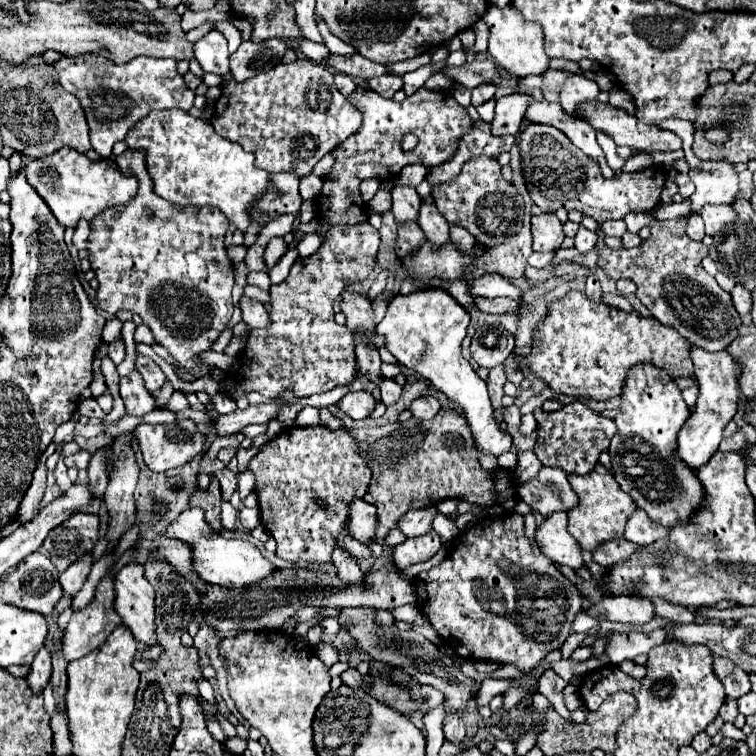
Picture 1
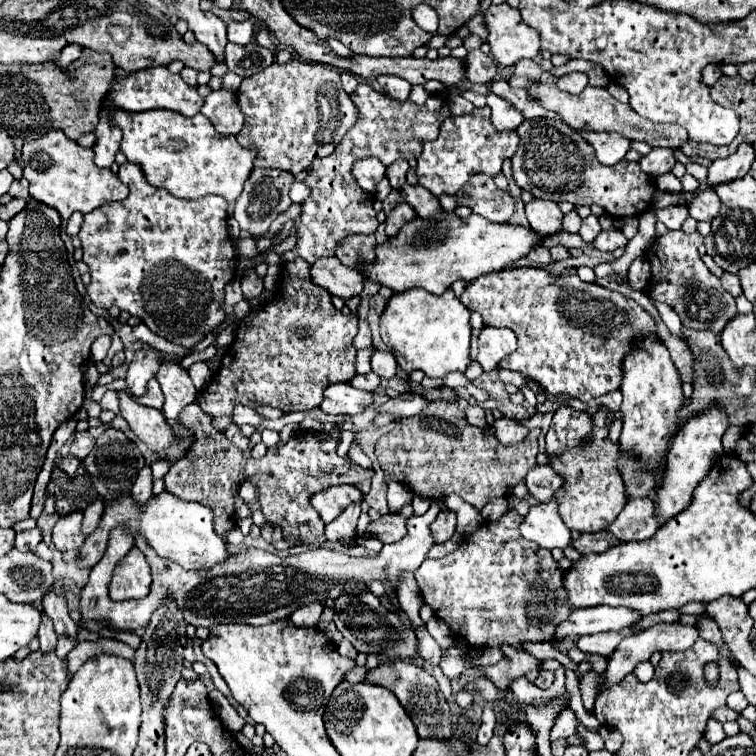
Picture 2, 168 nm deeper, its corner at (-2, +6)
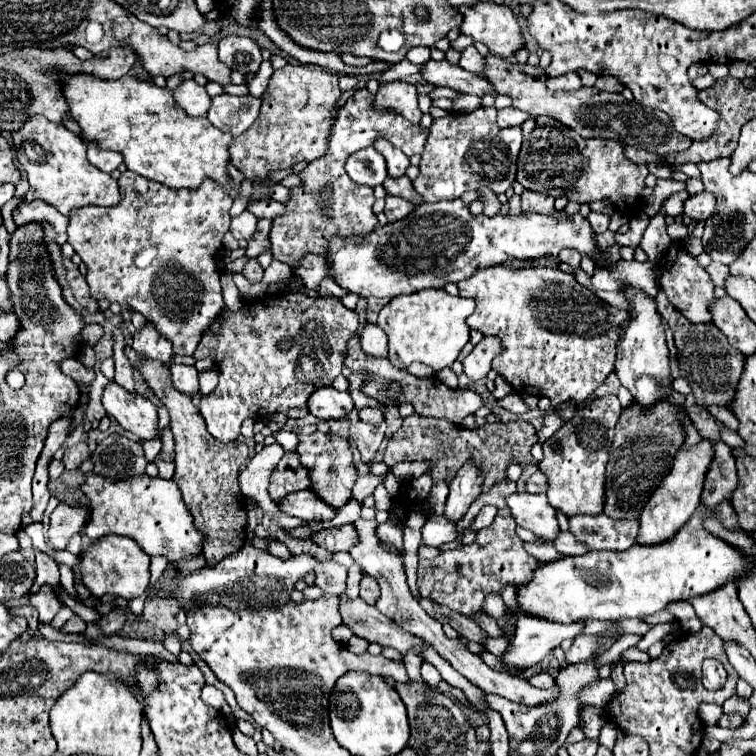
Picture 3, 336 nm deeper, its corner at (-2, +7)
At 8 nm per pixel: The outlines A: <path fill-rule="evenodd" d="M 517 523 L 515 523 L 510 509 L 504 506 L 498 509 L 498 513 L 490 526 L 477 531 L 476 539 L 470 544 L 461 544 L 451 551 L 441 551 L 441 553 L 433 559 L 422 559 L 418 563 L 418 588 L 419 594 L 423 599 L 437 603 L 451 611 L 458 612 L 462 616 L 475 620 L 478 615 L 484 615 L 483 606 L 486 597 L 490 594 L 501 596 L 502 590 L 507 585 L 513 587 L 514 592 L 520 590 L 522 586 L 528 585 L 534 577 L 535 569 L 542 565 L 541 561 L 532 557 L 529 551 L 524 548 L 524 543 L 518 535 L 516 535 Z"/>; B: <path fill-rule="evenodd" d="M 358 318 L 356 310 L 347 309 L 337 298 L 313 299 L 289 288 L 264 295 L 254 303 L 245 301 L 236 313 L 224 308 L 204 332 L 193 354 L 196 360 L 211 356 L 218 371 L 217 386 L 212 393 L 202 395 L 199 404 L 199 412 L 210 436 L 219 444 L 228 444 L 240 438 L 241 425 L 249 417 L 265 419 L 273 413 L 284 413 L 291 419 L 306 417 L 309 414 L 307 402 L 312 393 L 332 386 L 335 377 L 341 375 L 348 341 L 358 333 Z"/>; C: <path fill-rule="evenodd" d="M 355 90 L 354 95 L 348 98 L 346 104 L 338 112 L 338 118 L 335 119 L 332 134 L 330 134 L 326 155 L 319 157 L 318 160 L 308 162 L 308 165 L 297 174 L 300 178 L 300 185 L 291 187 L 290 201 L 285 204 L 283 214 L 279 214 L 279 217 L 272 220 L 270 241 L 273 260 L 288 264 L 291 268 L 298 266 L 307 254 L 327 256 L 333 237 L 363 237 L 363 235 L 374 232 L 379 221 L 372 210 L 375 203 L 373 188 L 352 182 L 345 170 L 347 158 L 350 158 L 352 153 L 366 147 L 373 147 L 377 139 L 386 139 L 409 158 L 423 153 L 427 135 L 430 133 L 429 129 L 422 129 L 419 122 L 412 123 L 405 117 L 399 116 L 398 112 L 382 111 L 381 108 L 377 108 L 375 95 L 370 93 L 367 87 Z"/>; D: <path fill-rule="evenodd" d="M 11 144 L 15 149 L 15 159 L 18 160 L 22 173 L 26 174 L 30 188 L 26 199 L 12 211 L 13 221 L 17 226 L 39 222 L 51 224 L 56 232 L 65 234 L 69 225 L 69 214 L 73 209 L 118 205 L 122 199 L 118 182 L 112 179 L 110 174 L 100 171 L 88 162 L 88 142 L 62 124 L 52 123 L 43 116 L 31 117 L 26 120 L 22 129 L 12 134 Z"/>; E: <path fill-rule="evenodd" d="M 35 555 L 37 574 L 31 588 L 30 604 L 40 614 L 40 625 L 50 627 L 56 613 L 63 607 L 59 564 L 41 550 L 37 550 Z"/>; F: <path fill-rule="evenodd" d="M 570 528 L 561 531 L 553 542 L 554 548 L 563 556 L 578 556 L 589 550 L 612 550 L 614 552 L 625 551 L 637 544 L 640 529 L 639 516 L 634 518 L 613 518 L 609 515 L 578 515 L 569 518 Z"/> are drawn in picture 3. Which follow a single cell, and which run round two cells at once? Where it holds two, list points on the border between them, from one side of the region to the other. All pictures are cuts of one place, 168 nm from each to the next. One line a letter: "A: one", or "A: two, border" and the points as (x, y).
A: one
B: one
C: one
D: two, border (26, 199), (41, 199), (68, 216)
E: two, border (31, 594), (37, 592), (43, 585), (47, 585), (61, 602)
F: two, border (568, 530), (579, 541), (588, 550)

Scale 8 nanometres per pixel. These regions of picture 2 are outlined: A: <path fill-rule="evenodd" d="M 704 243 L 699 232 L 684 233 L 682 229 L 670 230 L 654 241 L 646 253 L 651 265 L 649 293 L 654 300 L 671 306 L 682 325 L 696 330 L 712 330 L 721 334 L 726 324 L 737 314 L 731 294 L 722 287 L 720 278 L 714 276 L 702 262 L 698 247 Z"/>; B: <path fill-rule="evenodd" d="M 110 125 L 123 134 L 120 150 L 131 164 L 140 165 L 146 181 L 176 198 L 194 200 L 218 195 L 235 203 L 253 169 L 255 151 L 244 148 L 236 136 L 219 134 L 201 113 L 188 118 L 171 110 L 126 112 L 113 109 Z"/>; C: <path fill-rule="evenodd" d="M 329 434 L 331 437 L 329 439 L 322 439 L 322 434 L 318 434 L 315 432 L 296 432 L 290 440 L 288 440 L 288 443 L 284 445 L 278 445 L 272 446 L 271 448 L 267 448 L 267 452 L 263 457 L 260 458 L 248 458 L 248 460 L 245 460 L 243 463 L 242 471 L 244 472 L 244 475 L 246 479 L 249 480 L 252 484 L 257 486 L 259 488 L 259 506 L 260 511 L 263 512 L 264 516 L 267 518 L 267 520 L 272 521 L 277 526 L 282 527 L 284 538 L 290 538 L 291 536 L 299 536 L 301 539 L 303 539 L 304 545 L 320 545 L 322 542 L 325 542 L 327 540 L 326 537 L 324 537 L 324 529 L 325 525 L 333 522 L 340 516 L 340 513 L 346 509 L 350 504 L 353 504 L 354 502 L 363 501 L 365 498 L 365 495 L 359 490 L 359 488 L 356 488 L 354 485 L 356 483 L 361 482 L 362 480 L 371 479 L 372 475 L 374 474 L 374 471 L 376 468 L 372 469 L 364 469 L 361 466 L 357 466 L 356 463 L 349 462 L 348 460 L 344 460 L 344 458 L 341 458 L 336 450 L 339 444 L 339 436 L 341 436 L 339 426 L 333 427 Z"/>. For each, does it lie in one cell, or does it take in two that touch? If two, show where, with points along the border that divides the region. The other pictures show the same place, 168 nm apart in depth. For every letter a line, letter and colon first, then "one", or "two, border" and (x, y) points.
A: one
B: one
C: two, border (353, 485), (350, 483), (331, 485), (313, 493), (308, 498), (308, 502), (324, 525)

